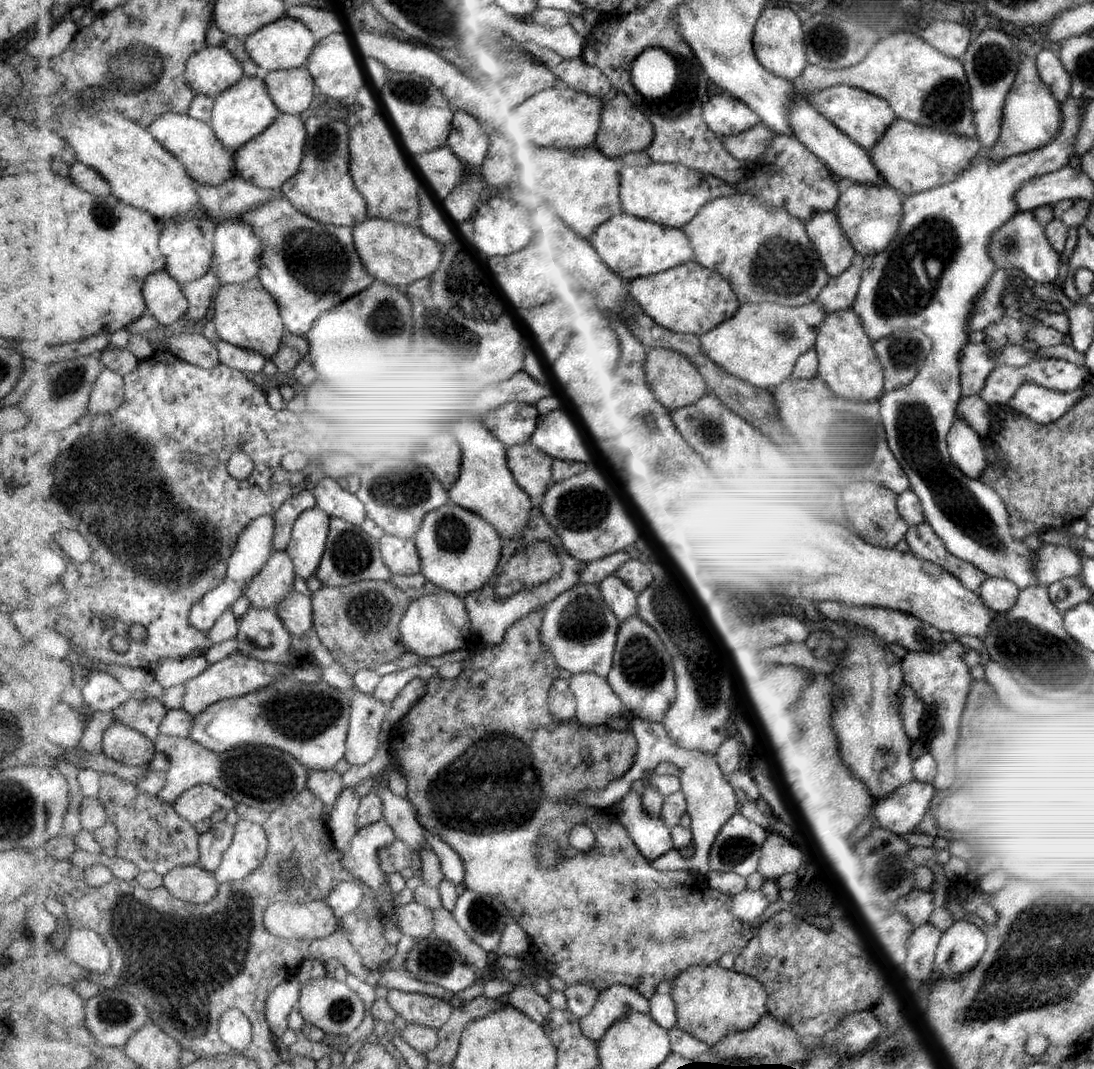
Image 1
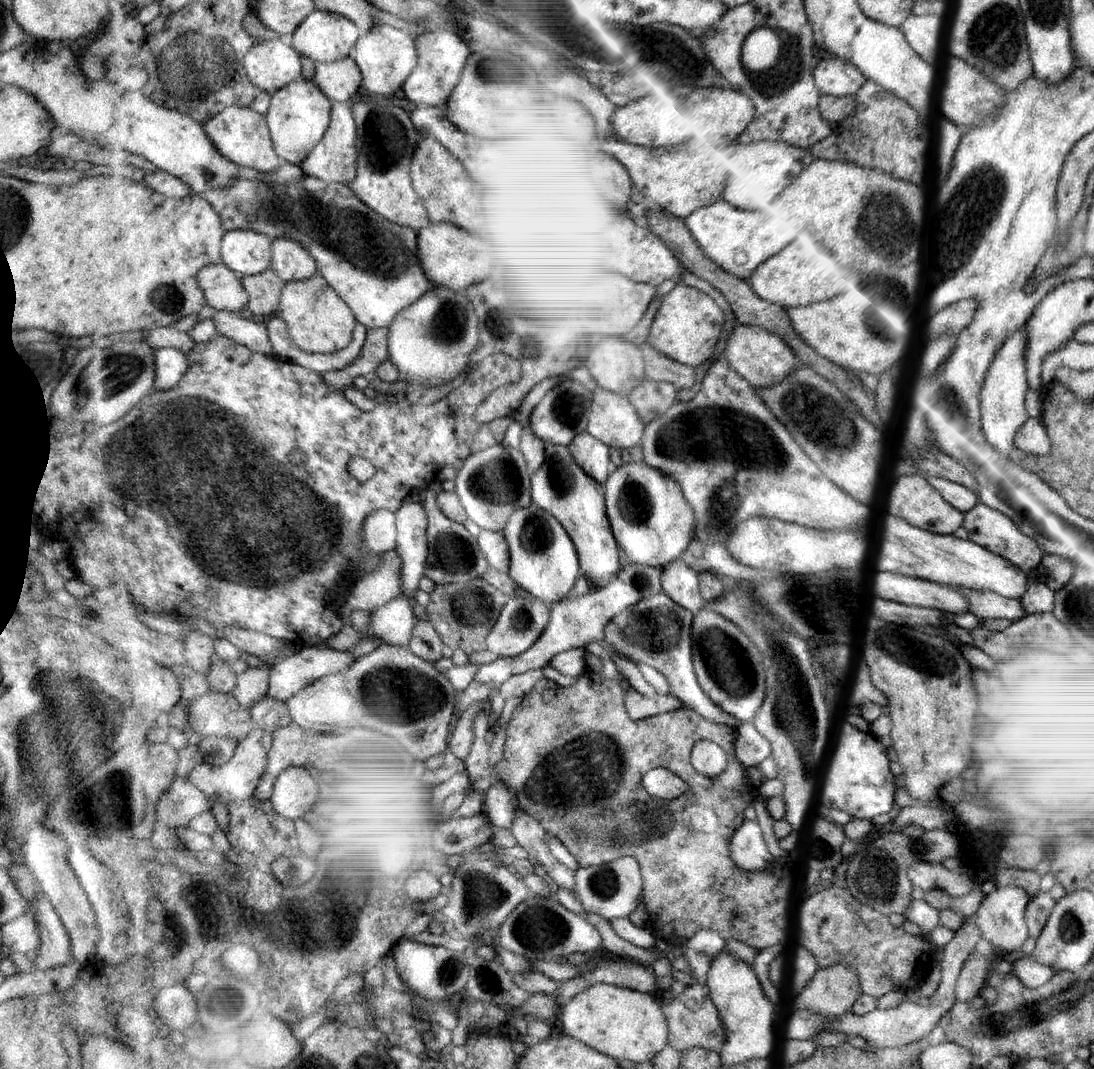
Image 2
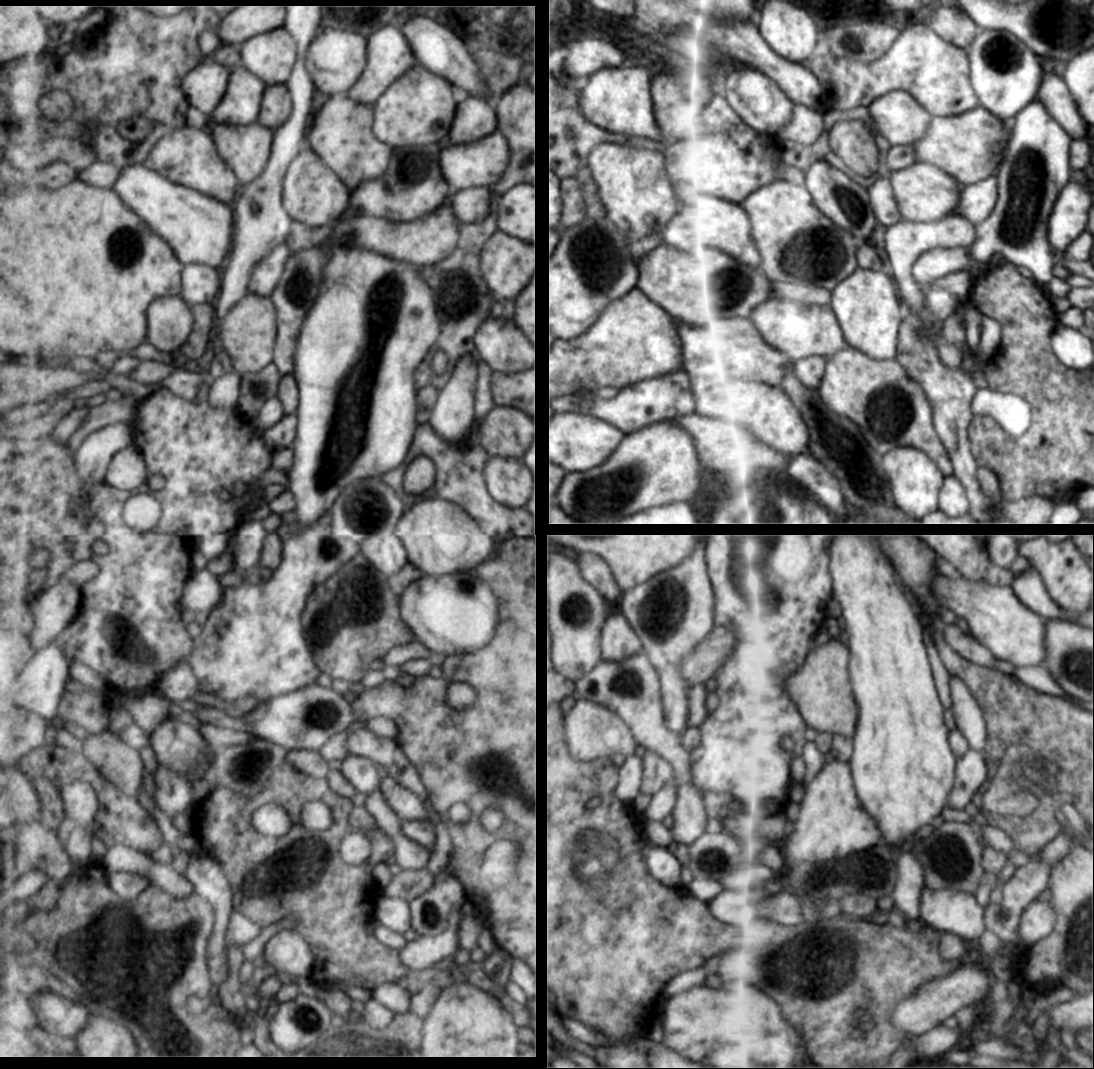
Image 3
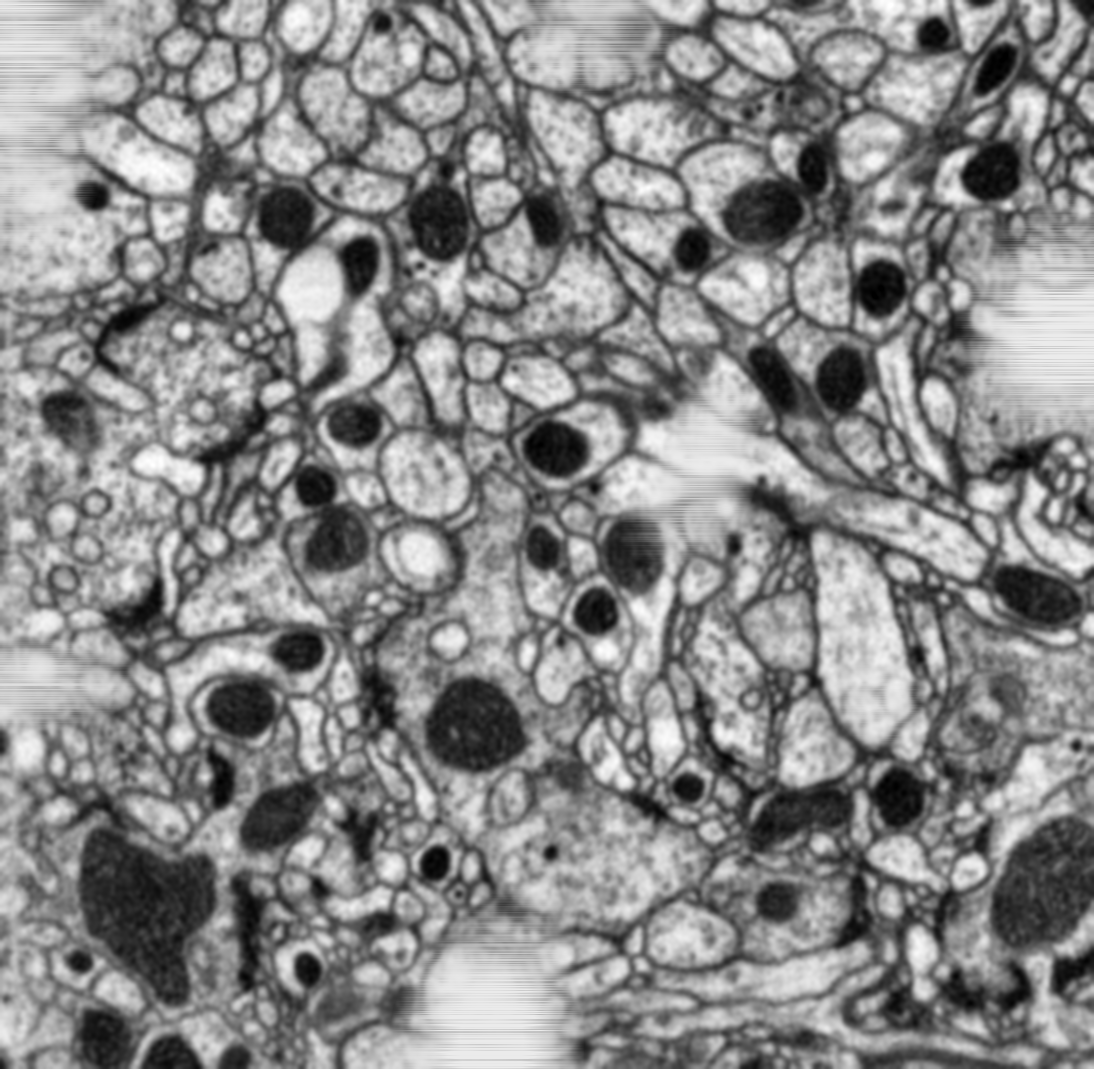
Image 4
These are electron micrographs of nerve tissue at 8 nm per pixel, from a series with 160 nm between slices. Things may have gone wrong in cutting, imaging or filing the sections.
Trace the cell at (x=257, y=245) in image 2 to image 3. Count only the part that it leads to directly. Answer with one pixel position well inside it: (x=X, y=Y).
(x=201, y=284)

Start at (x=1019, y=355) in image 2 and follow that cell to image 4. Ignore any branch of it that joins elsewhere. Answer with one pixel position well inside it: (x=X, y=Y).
(x=941, y=408)

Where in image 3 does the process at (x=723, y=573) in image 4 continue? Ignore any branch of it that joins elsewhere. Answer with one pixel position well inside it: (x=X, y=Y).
(x=704, y=663)

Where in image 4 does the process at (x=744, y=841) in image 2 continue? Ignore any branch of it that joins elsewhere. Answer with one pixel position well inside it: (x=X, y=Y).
(x=606, y=759)

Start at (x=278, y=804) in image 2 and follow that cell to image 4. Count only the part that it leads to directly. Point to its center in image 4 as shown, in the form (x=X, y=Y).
(x=298, y=660)

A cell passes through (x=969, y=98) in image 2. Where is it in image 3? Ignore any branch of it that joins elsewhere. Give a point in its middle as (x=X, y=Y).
(x=968, y=148)

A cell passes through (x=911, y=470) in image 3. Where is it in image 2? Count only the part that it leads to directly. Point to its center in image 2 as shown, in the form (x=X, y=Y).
(x=916, y=501)

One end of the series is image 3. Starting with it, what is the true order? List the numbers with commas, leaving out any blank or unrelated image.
3, 4, 1, 2

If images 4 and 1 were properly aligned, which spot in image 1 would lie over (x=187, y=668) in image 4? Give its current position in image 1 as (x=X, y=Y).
(x=213, y=738)

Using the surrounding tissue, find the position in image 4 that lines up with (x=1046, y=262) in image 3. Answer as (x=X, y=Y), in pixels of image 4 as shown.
(x=1020, y=203)

